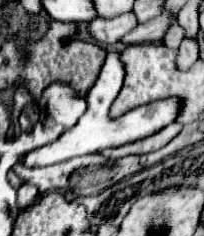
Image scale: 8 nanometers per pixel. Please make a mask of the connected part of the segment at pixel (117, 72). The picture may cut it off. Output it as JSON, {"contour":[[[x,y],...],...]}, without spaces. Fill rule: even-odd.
{"contour":[[[109,52],[107,60],[99,72],[97,82],[93,84],[93,88],[87,94],[87,112],[85,116],[71,128],[67,130],[63,136],[59,136],[55,142],[35,148],[29,154],[21,156],[21,162],[27,166],[49,166],[49,164],[57,164],[61,160],[67,160],[71,156],[79,156],[79,154],[91,154],[97,152],[99,148],[113,148],[113,146],[123,146],[141,138],[147,138],[155,132],[159,132],[161,128],[169,126],[171,122],[175,122],[179,110],[181,110],[181,102],[177,98],[163,98],[163,100],[155,100],[149,104],[143,104],[139,108],[133,108],[131,112],[119,116],[119,118],[109,118],[109,106],[113,104],[115,96],[119,94],[123,86],[123,64],[119,60],[117,52]]]}

